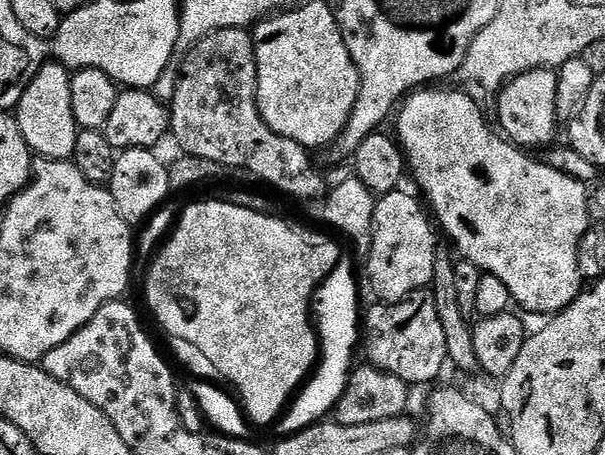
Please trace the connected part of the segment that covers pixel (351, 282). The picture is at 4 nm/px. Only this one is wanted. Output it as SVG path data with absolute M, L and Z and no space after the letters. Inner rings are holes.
M346 257L339 258L337 267L320 284L314 296L314 319L319 335L320 364L277 422L276 430L278 429L278 435L282 437L293 436L323 420L323 416L326 413L328 415L342 398L352 371L349 363L356 339L358 337L359 340L360 337L360 309L358 313L358 287L354 269Z

